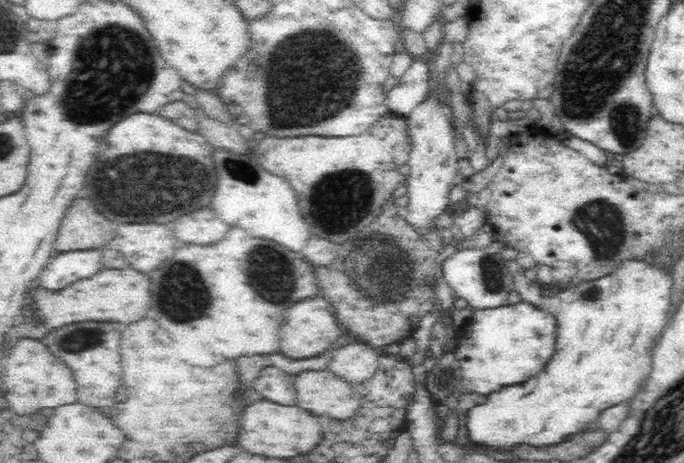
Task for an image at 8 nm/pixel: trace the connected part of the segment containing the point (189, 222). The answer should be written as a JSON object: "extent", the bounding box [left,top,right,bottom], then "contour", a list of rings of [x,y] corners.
{"extent":[172,210,230,244],"contour":[[[196,210],[192,214],[186,214],[178,220],[172,222],[172,232],[176,234],[178,240],[182,242],[192,242],[192,244],[212,244],[218,242],[226,236],[230,226],[220,220],[212,210]]]}

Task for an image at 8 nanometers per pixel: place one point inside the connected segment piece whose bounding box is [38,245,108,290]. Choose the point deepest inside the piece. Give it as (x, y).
(64, 268)

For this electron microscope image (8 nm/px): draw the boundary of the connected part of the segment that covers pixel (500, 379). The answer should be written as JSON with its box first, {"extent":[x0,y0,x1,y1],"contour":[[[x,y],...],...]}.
{"extent":[456,299,558,400],"contour":[[[513,299],[510,304],[498,308],[478,309],[456,350],[462,366],[460,391],[469,393],[476,400],[498,392],[504,386],[526,382],[530,376],[542,372],[556,354],[558,321],[552,312],[550,299],[540,305],[516,304]]]}

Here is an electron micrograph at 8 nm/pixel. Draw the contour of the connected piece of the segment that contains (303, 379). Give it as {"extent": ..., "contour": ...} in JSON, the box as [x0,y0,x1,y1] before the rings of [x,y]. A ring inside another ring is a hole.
{"extent":[294,369,360,421],"contour":[[[326,369],[294,376],[298,406],[312,412],[314,416],[324,416],[320,420],[336,418],[344,421],[352,418],[360,408],[353,387],[353,384]]]}

